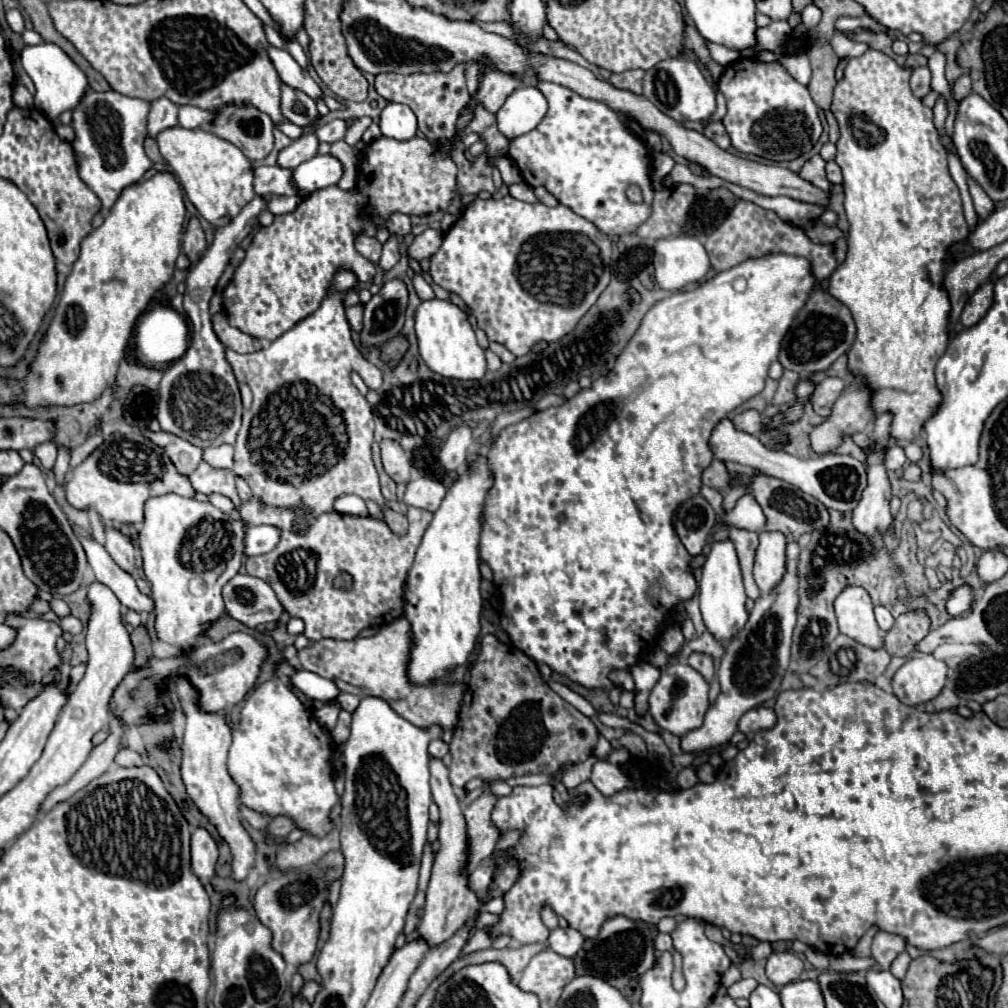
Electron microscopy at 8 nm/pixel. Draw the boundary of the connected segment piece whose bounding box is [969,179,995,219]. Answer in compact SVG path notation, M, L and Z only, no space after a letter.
M969 179L969 191L971 191L973 205L975 205L979 219L987 219L995 211L995 203L985 195L985 191L977 183L973 183L973 179Z

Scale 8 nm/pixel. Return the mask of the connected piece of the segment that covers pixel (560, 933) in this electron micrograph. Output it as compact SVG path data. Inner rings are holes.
M557 927L551 931L551 937L549 937L549 949L565 957L575 957L575 953L583 947L583 943L585 943L585 937L573 927L565 927L565 929Z

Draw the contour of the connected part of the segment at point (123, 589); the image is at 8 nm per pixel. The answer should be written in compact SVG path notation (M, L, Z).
M81 537L79 541L87 553L89 565L93 569L97 581L107 585L115 593L115 597L121 601L123 607L133 609L137 613L155 611L155 601L137 589L135 579L129 573L121 571L121 567L111 559L111 555L105 551L105 547L101 543L85 539L85 537Z

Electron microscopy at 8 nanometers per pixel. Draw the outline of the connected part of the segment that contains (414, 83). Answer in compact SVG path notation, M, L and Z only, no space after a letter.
M455 67L449 75L397 75L397 73L385 73L375 77L375 89L381 97L387 101L403 103L413 109L419 121L419 131L429 141L445 141L451 139L457 131L457 119L469 107L471 95L465 87L465 67Z

